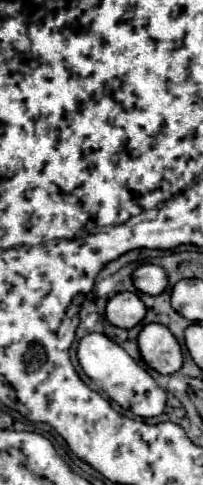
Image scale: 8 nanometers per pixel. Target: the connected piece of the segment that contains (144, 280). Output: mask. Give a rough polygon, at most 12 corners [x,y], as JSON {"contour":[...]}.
{"contour":[[140,266],[134,286],[150,296],[162,294],[168,286],[164,268]]}

